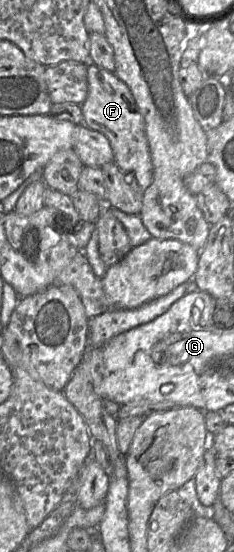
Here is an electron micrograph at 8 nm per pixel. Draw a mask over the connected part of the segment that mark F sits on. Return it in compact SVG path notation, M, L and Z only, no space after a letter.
M89 65L87 71L88 95L83 104L83 123L92 130L104 134L110 142L114 162L123 173L133 174L142 190L153 180L153 166L145 133L144 119L129 87L110 72L97 65Z

